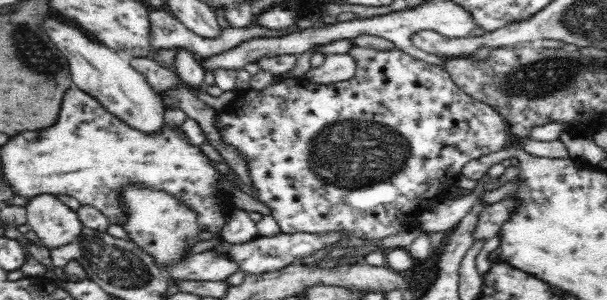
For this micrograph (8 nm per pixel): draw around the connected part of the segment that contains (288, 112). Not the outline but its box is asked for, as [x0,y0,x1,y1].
[214,45,509,238]

